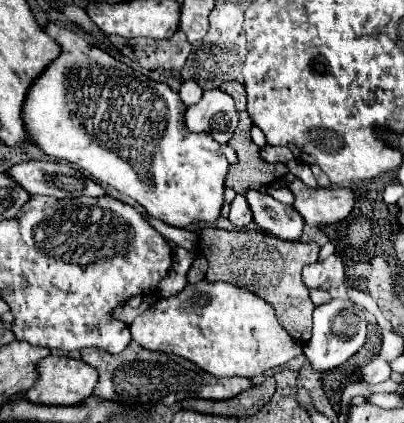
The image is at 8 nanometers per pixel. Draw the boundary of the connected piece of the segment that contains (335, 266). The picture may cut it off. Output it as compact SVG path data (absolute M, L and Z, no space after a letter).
M337 253L323 263L313 263L303 269L303 283L307 285L307 289L329 291L333 287L339 287L343 281L345 281L345 269Z

